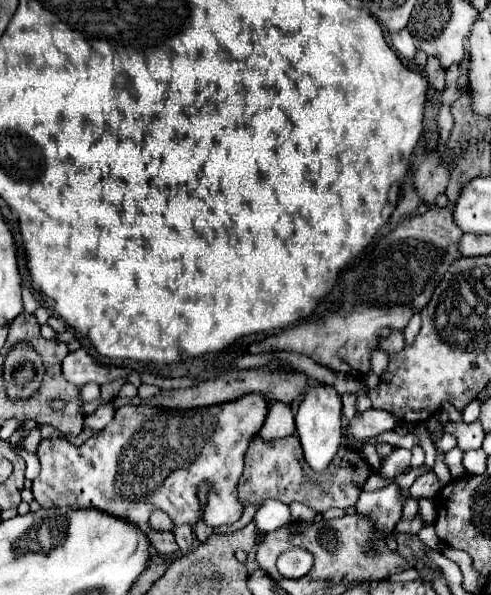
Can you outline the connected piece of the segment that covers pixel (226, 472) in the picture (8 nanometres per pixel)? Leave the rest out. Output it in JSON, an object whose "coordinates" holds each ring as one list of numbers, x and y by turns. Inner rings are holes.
{"coordinates":[[253,392,251,396,241,396,227,404,215,404,195,410,155,410,153,406,121,406,115,410,115,420,107,424,101,432,85,440,81,446,69,444,65,438,41,440,37,448,37,458,41,462,41,472,33,480,33,496,41,508,51,506,75,506,75,508,99,508,113,516,123,516,135,522,151,538,151,546,159,554,177,552,177,542,173,532,159,532,149,526,149,516,155,510,163,510,173,520,173,526,195,524,205,518,205,524,217,528,221,524,233,524,241,518,243,506,237,500,237,482,243,472,243,456,247,444,259,434,269,412,267,400],[201,482,211,482,213,490,209,494,205,512,199,508,197,486]]}

